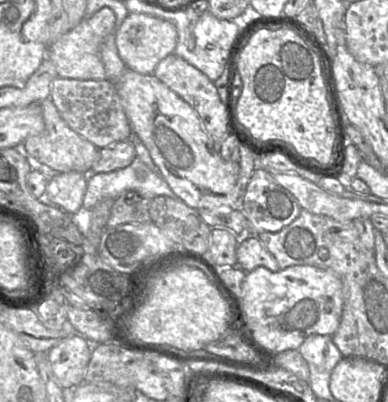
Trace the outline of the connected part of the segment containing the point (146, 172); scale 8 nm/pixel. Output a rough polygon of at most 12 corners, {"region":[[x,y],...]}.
{"region":[[137,157],[126,168],[85,174],[82,208],[136,191],[177,198]]}

